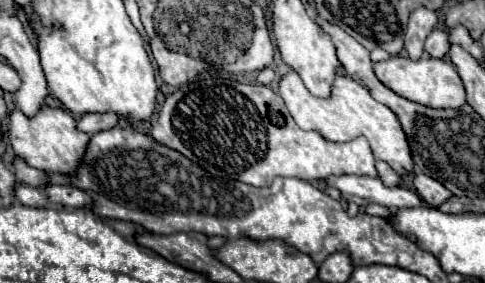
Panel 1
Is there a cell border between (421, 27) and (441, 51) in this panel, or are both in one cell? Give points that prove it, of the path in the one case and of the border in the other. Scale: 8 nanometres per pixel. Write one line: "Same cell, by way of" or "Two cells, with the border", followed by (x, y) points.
Two cells, with the border (425, 53), (425, 41), (427, 40), (427, 37), (431, 34), (431, 31), (433, 31), (433, 29), (436, 28)

